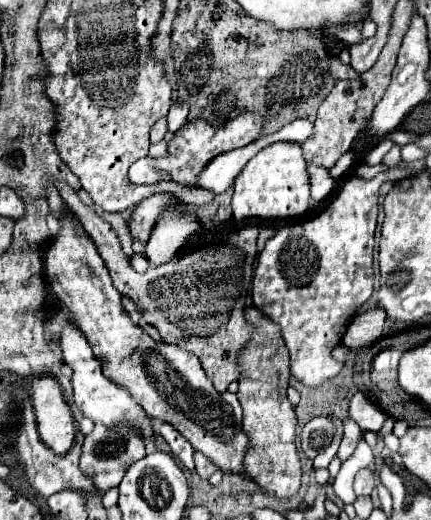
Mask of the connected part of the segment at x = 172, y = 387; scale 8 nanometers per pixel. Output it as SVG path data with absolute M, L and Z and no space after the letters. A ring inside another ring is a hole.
M77 218L61 220L61 230L45 252L43 276L57 298L71 310L73 322L87 336L107 378L117 386L123 386L149 418L175 426L175 430L179 430L191 446L205 454L219 470L245 476L243 458L249 442L241 424L235 420L231 406L215 392L195 354L189 354L175 344L153 342L127 318L127 312L121 306L121 294L115 290L103 258Z

